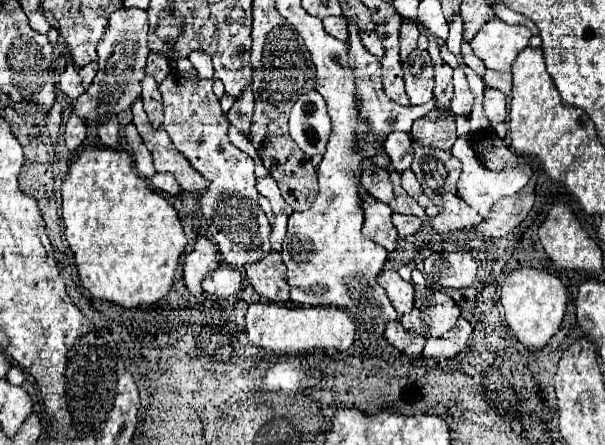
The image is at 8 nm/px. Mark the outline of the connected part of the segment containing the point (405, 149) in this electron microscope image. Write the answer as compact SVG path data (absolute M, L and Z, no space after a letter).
M394 131L384 139L384 149L390 155L392 161L392 169L402 173L406 169L410 169L412 163L412 139L408 133L402 131Z

